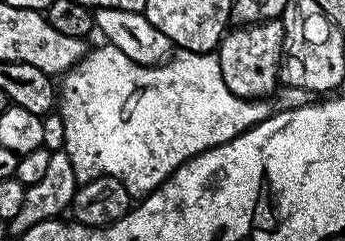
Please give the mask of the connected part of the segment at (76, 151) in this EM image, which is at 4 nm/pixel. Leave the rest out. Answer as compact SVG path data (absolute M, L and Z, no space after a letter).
M109 45L101 46L96 48L95 51L94 48L87 50L86 56L61 76L60 90L56 95L56 111L61 115L64 123L64 150L68 161L72 161L72 173L77 177L79 184L92 181L101 175L107 175L120 180L129 189L131 196L148 195L189 159L196 158L200 153L204 153L216 145L224 145L228 141L232 141L240 133L244 133L250 127L255 127L257 123L264 121L269 115L273 115L276 110L275 104L270 104L270 101L236 97L236 93L232 93L232 89L228 89L228 85L224 85L224 77L220 73L220 61L217 54L179 50L177 54L159 63L157 67L145 67L136 61L128 61L128 57L124 57L124 53L120 53L120 49Z

